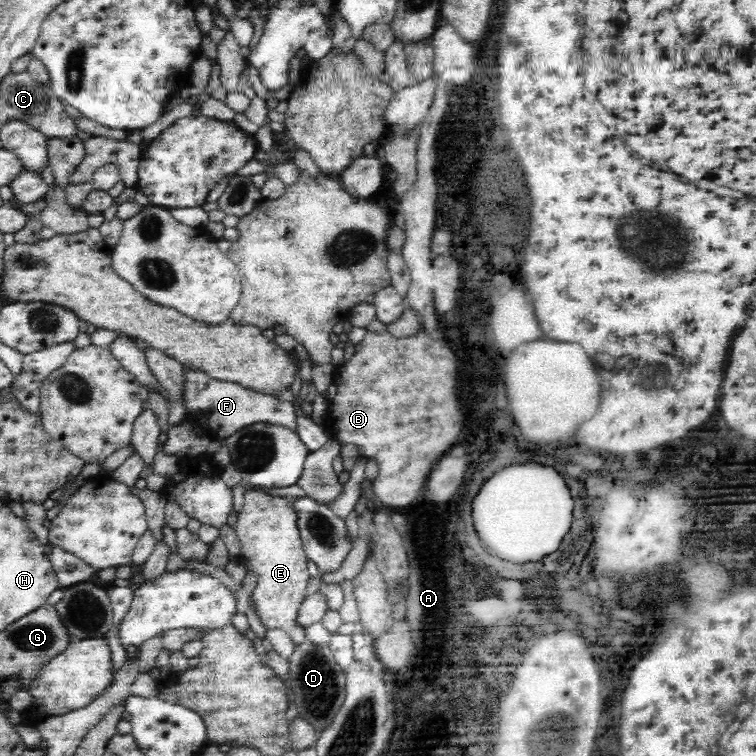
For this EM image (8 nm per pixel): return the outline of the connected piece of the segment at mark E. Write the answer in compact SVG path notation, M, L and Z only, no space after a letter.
M244 483L241 485L247 489L244 492L244 508L237 515L238 524L234 530L238 538L242 540L242 560L246 560L244 562L246 568L256 572L258 576L258 586L253 592L255 610L266 629L280 628L290 636L295 645L300 645L306 641L305 630L296 624L296 616L300 604L305 599L304 588L308 584L310 575L306 569L307 556L302 548L301 537L296 526L296 513L294 513L294 508L290 507L290 502L294 500L294 497L272 496L265 492L256 492Z

